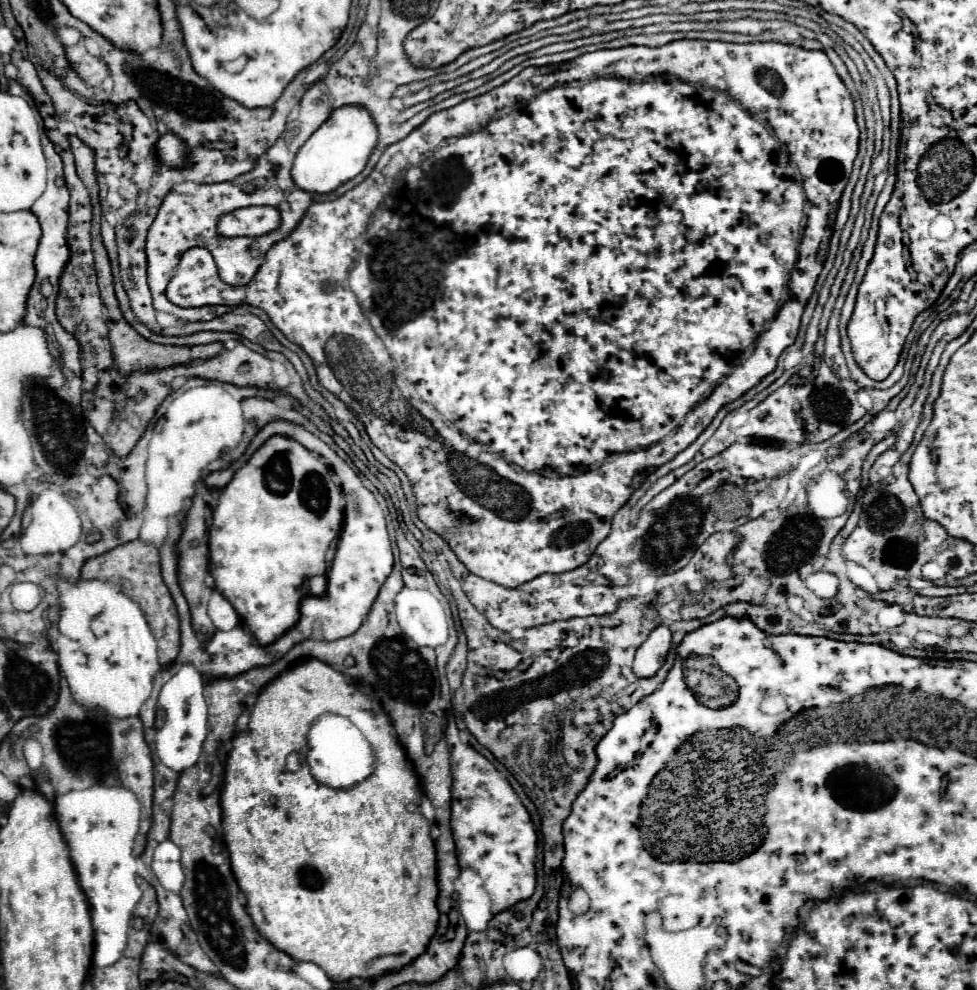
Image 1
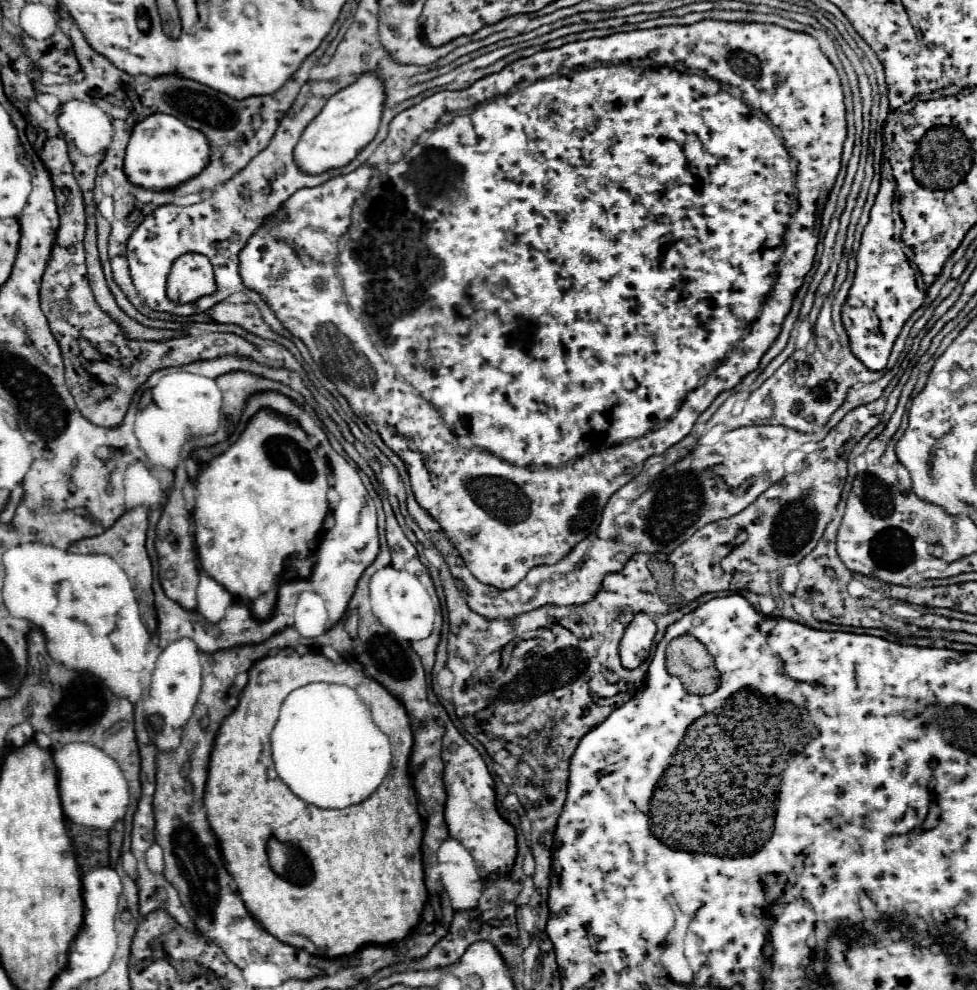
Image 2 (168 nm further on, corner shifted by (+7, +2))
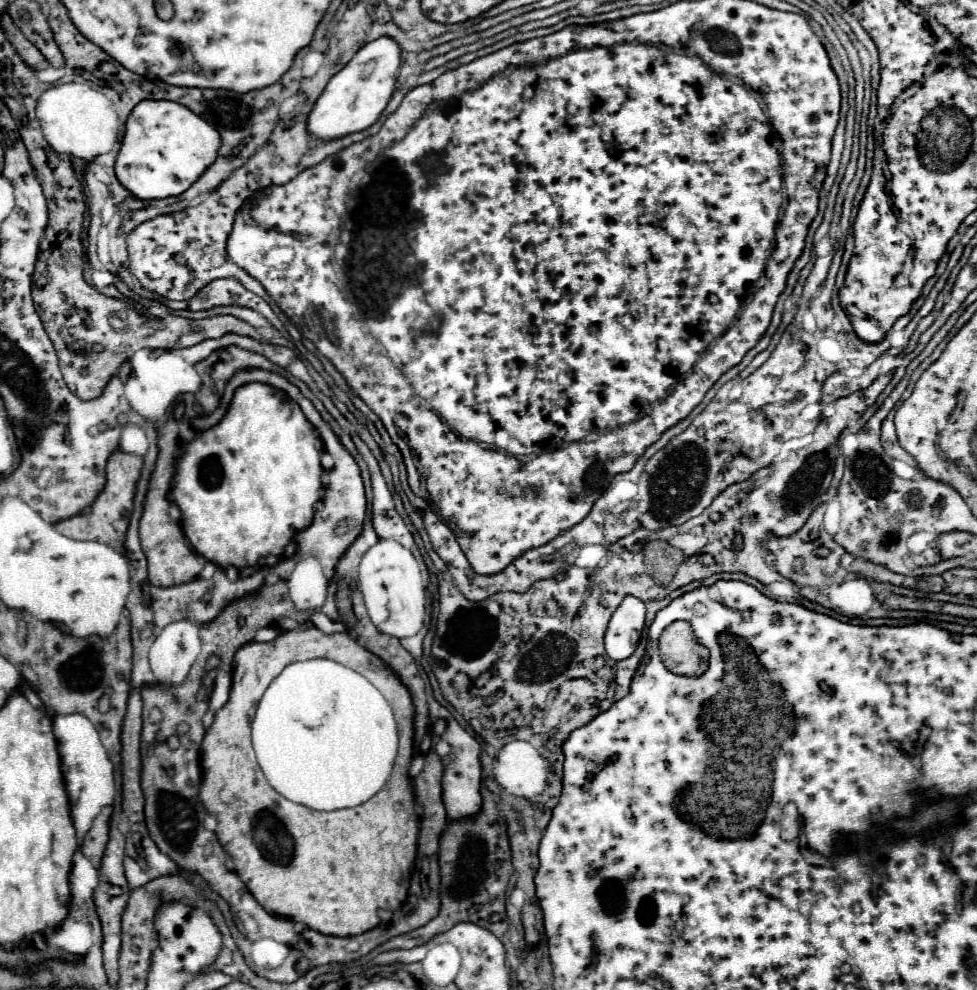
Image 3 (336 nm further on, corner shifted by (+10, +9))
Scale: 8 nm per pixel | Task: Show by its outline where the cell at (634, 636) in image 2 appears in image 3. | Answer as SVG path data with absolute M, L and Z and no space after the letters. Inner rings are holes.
M626 596L614 610L604 634L606 654L612 660L624 660L634 652L644 628L644 616L644 602L636 596Z

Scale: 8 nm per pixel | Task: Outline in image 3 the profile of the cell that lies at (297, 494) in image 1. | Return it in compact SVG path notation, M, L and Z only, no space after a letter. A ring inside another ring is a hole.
M250 382L250 384L244 384L240 388L234 390L234 396L232 396L232 402L230 402L230 408L226 410L224 418L208 428L208 430L202 430L192 442L188 442L184 446L184 454L178 458L176 462L176 472L174 472L174 478L172 478L172 488L168 492L168 498L178 504L180 512L182 512L182 530L186 534L186 538L192 542L194 550L198 554L202 554L204 558L208 558L210 562L214 562L216 566L236 566L236 568L246 568L246 566L254 566L262 556L280 556L286 548L286 544L292 540L292 536L298 532L298 530L304 530L308 528L308 524L312 522L312 514L314 514L314 504L320 500L322 496L322 480L320 480L320 474L322 474L322 466L320 466L320 454L316 450L316 434L314 434L314 426L306 420L306 416L302 414L300 406L282 390L278 388L272 388L270 384L262 384L262 382Z

